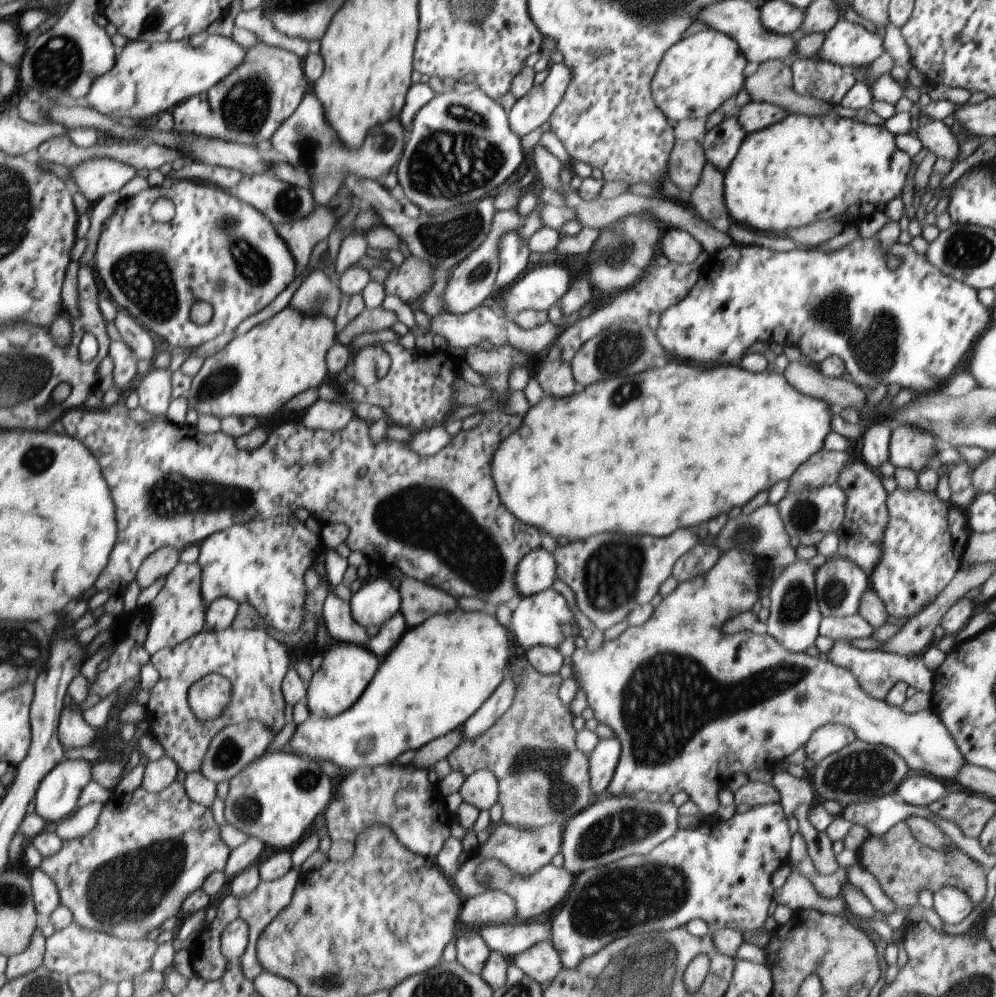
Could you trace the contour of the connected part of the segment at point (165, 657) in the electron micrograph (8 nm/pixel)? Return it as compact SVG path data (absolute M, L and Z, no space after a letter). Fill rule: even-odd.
M233 625L227 630L215 632L206 628L192 639L156 652L152 664L159 673L159 680L150 690L150 699L145 707L149 730L164 749L165 756L173 758L185 773L201 771L205 754L213 738L233 723L244 720L261 720L274 727L275 736L285 729L285 696L282 684L291 668L289 648L273 638L263 627L241 630ZM219 673L233 682L233 702L225 714L203 722L189 706L189 690L205 676Z

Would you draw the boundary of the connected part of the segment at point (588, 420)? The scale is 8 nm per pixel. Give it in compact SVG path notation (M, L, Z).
M667 362L661 368L649 368L645 372L633 376L618 376L609 380L591 383L583 387L581 392L573 393L565 398L553 398L543 394L543 398L530 406L523 416L521 426L503 438L497 451L491 456L489 472L493 486L500 497L501 504L513 512L523 524L539 528L553 538L585 538L597 532L619 532L619 534L651 534L653 537L664 537L676 531L675 528L689 528L709 520L717 514L727 514L735 506L743 506L755 494L769 490L775 482L787 480L796 472L813 452L821 450L823 438L831 432L831 412L829 404L811 396L803 396L797 389L791 388L781 372L747 372L739 366L691 366L679 362Z

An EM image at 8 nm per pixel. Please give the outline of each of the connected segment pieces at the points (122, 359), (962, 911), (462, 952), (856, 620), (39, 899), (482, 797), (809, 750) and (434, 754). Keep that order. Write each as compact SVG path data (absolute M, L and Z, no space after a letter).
M111 341L109 354L114 364L113 382L116 390L129 388L137 376L138 358L133 354L126 341Z
M944 882L940 891L932 894L937 919L945 924L957 924L973 910L973 902L962 890Z
M464 929L460 931L455 945L456 961L470 973L479 975L490 953L479 933L472 929Z
M857 614L844 617L825 616L821 620L820 633L821 636L827 636L832 641L839 638L866 639L871 638L873 628Z
M43 869L34 870L30 879L39 916L38 926L45 936L51 936L56 931L51 922L52 914L62 904L60 888L57 888L56 881Z
M480 769L464 777L458 793L462 802L480 810L487 810L498 800L496 775L487 769Z
M829 723L812 732L811 738L804 744L805 756L818 763L825 756L847 746L854 738L854 732L850 729Z
M461 727L455 728L455 730L433 739L431 742L425 743L423 747L419 747L415 756L411 758L410 764L411 766L417 766L417 768L430 769L433 764L445 759L449 752L463 742Z

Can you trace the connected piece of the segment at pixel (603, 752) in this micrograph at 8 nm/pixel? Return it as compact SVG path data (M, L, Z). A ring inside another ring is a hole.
M610 737L598 739L593 750L589 752L589 768L591 769L592 789L599 796L606 794L608 784L615 774L616 764L620 760L620 741Z

